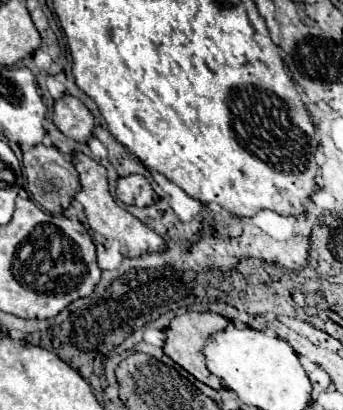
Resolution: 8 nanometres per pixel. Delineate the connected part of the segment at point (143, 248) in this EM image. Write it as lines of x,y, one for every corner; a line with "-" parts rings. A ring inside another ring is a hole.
74,151
72,153
72,163
80,175
80,193
74,195
74,199
84,207
88,225
92,229
92,237
102,243
104,247
118,247
118,251
124,257
138,257
144,255
148,251
162,251
164,249
164,241
158,233
154,233
150,227
146,227
140,219
136,219
134,215
130,215
126,209
118,207
108,191
108,181
106,181
106,169
96,163
94,159
86,157
84,153

